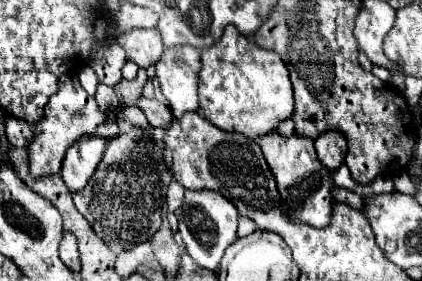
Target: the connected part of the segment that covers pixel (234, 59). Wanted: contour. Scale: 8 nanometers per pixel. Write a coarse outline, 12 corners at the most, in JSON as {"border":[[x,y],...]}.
{"border":[[234,26],[200,50],[200,112],[258,138],[292,116],[278,54]]}

